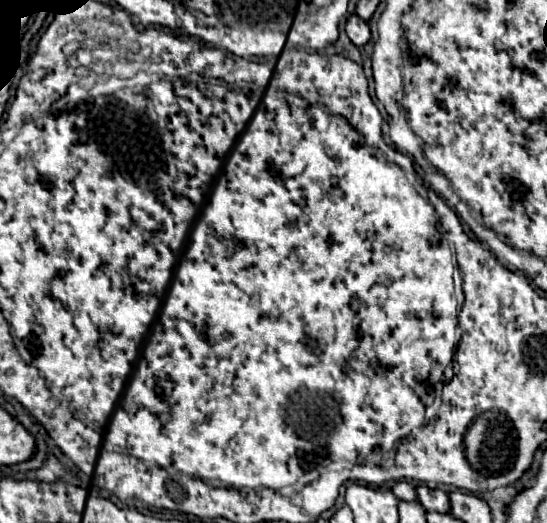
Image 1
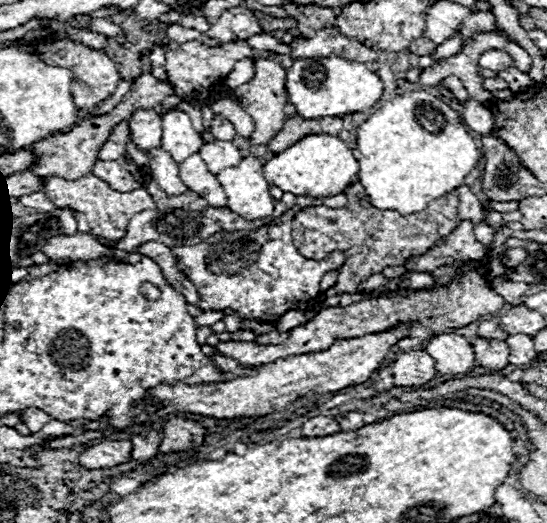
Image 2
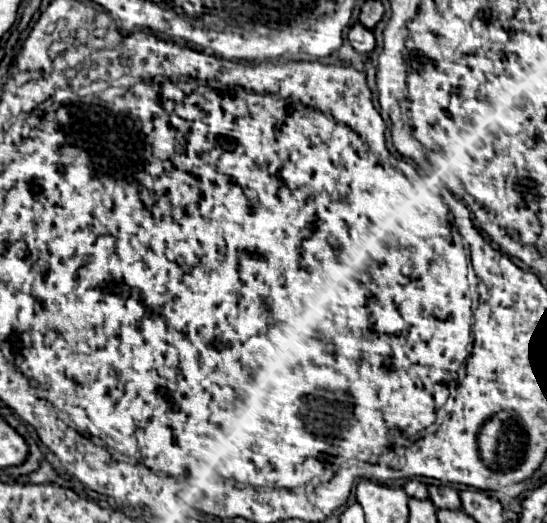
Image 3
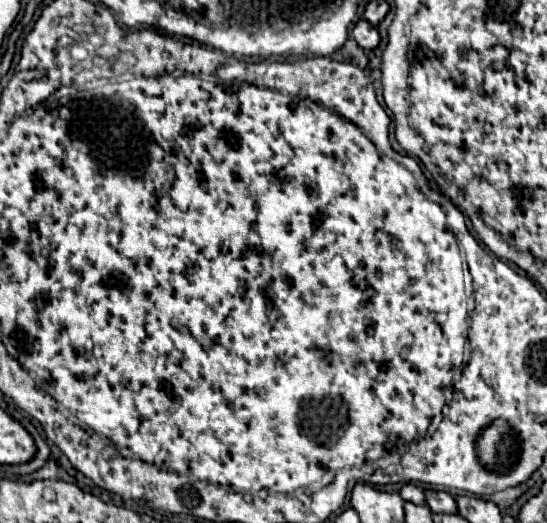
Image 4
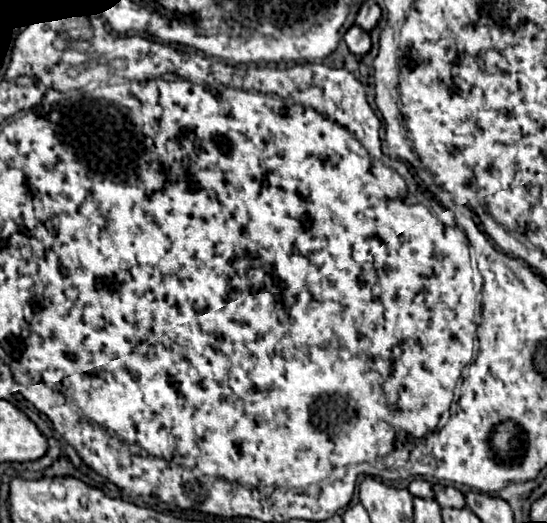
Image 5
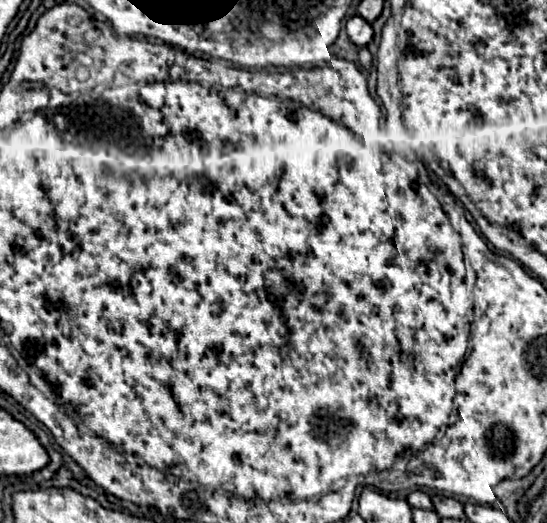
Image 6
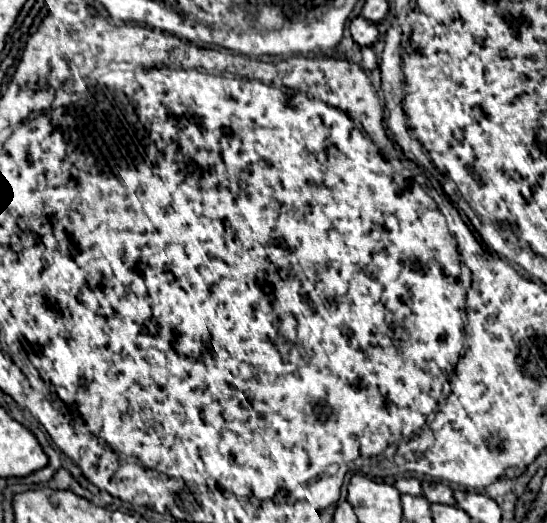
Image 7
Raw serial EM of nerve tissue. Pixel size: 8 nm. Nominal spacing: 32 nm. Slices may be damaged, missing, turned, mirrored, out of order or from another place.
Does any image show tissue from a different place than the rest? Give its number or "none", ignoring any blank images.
2

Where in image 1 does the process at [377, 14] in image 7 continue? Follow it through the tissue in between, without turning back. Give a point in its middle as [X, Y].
[368, 3]

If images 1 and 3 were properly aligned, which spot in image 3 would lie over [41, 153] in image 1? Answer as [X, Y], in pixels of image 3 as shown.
[29, 155]

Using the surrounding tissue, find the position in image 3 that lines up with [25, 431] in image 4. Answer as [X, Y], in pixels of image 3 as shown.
[21, 436]

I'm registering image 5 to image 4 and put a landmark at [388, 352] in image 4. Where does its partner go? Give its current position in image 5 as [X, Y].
[397, 348]

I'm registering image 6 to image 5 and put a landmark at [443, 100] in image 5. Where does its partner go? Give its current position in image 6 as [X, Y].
[445, 89]

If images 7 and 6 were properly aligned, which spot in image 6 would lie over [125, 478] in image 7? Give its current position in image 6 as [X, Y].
[128, 478]

